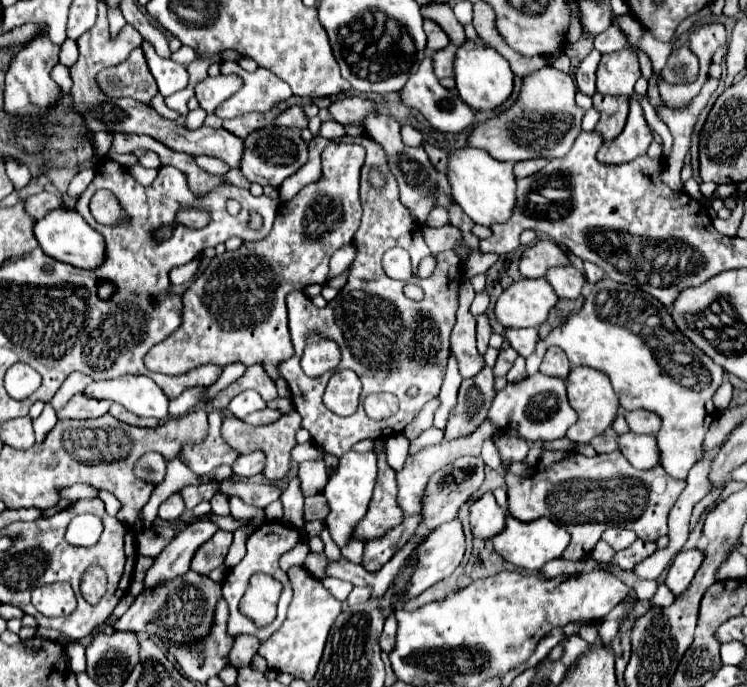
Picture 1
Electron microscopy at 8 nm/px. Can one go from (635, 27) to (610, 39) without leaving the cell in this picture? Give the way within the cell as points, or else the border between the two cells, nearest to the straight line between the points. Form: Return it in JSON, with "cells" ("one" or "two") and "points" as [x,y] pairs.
{"cells":"two","points":[[613,24],[618,26],[619,30],[625,34],[632,47]]}

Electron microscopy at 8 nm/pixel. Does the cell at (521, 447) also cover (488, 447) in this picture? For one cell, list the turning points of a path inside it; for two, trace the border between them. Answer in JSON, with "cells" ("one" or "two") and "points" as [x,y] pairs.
{"cells":"two","points":[[494,441],[494,443],[497,445],[497,448],[499,449],[500,457],[502,457],[502,459],[504,460],[505,467]]}

